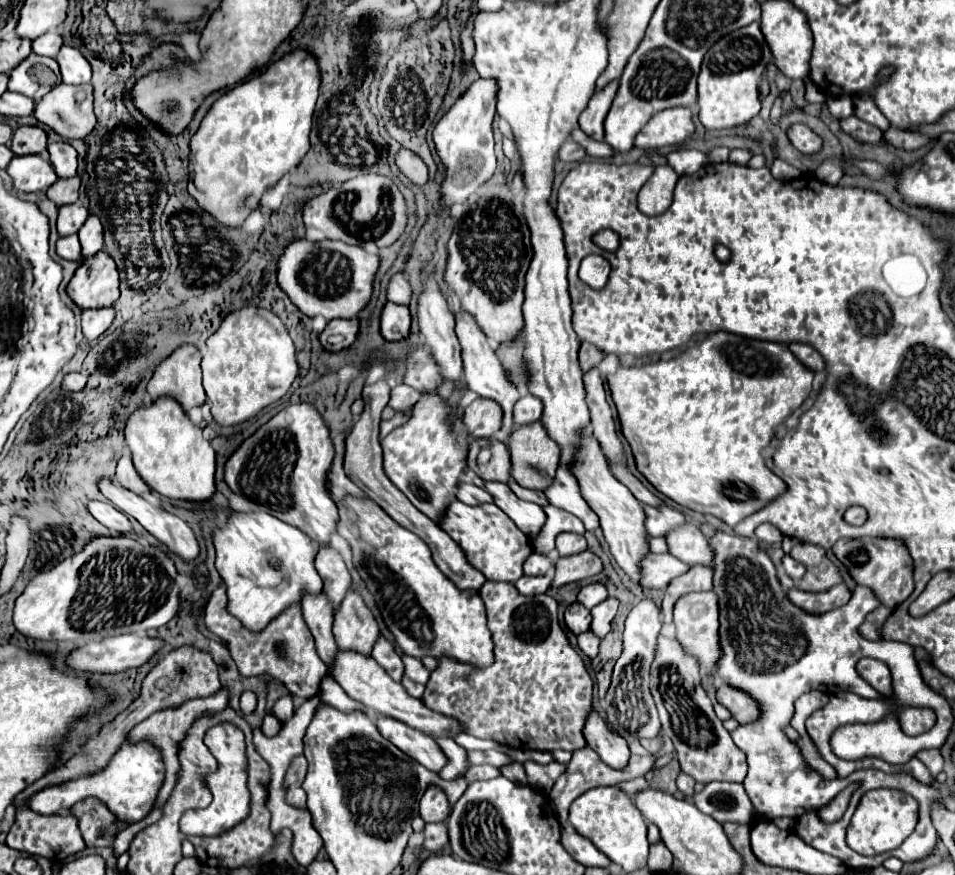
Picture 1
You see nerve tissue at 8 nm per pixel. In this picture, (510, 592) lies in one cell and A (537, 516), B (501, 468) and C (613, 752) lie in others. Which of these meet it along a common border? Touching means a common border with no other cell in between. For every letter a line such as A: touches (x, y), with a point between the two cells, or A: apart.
A: apart
B: apart
C: touches (583, 727)

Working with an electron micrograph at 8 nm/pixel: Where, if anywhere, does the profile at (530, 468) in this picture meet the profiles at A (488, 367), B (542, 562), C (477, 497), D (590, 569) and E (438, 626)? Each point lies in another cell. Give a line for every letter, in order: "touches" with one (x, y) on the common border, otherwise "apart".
A: touches (511, 435)
B: apart
C: apart
D: apart
E: apart

